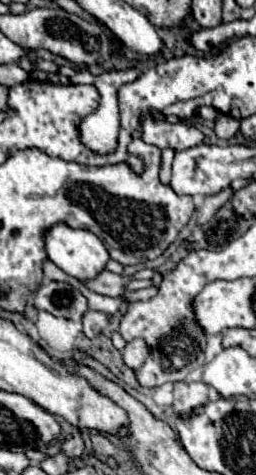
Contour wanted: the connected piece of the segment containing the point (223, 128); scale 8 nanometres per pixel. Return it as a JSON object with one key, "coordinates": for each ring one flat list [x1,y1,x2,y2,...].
{"coordinates":[[219,115,217,119,215,119,215,133,217,133,217,137,219,139,231,139,235,133,239,131,239,121,237,119,233,119,233,117,229,117,229,115]]}

